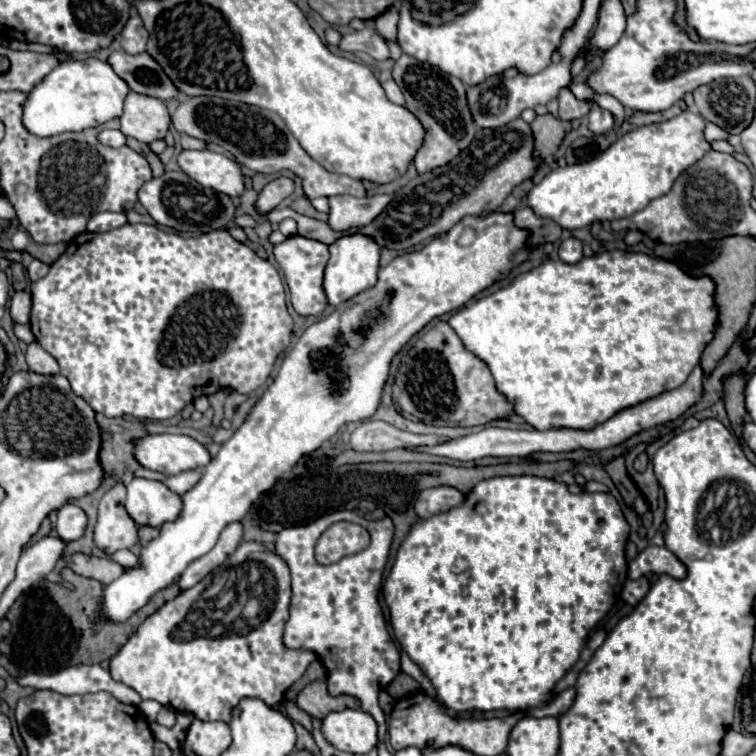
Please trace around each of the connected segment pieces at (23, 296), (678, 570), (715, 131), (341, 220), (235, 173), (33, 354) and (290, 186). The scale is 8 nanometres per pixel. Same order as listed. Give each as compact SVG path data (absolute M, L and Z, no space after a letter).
M14 292L10 300L10 312L12 320L18 324L28 324L30 322L30 310L32 310L32 298L28 292Z
M648 546L628 564L628 578L636 580L636 578L640 578L648 572L670 574L674 578L684 578L686 568L668 548Z
M706 124L706 128L704 128L704 138L708 140L708 142L714 142L714 140L726 140L728 138L728 132L724 132L724 130L720 130L716 124Z
M374 194L374 196L332 196L330 198L330 220L328 224L334 230L346 230L352 226L370 224L392 200L392 194Z
M182 150L178 154L178 166L192 180L200 182L200 186L208 186L232 198L244 192L240 166L220 152Z
M32 342L28 346L28 350L26 350L26 362L28 362L30 370L36 372L36 374L44 374L44 376L58 374L58 362L46 350L42 350L38 342Z
M280 176L276 180L272 180L260 194L258 194L258 202L256 208L260 214L270 212L274 206L278 206L284 198L288 198L294 192L294 180Z

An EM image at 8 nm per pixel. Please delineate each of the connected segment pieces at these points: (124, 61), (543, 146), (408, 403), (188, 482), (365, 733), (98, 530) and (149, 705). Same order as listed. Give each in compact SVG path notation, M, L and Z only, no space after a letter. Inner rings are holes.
M120 50L120 52L112 52L106 62L112 66L112 70L120 78L124 78L128 88L138 94L154 96L160 100L180 96L172 80L164 74L164 70L158 66L158 62L148 52L140 52L132 56Z
M550 114L536 116L534 122L530 122L532 136L534 136L534 158L542 158L542 160L552 158L552 154L558 150L562 138L564 138L564 134L568 130L576 128L578 124L580 124L580 120L564 122Z
M438 322L430 328L402 358L392 390L394 406L404 418L434 426L478 426L514 414L512 404L496 390L488 366L466 352L446 322Z
M186 470L186 472L180 472L180 474L176 474L176 476L168 476L168 478L164 480L164 484L166 484L172 492L176 492L178 496L182 496L184 492L188 492L188 490L200 480L200 476L202 476L200 470Z
M340 710L330 712L320 730L324 738L342 752L368 754L376 746L376 722L362 710Z
M124 484L112 486L98 504L98 522L94 528L94 542L106 554L138 544L138 526L124 508Z
M142 700L140 704L138 704L138 708L144 712L144 716L150 720L150 722L154 722L156 720L156 714L158 714L158 710L162 708L158 702L154 702L154 700Z

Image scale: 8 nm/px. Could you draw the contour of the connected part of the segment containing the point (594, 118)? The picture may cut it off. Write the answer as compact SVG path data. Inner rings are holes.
M594 106L588 114L588 128L594 132L594 134L606 134L608 130L614 128L614 116L600 108L600 106Z

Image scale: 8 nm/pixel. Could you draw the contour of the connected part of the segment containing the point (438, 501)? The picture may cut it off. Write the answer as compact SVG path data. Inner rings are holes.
M438 486L422 490L416 498L416 514L418 518L430 518L434 514L446 512L464 502L464 494L460 494L452 486Z

